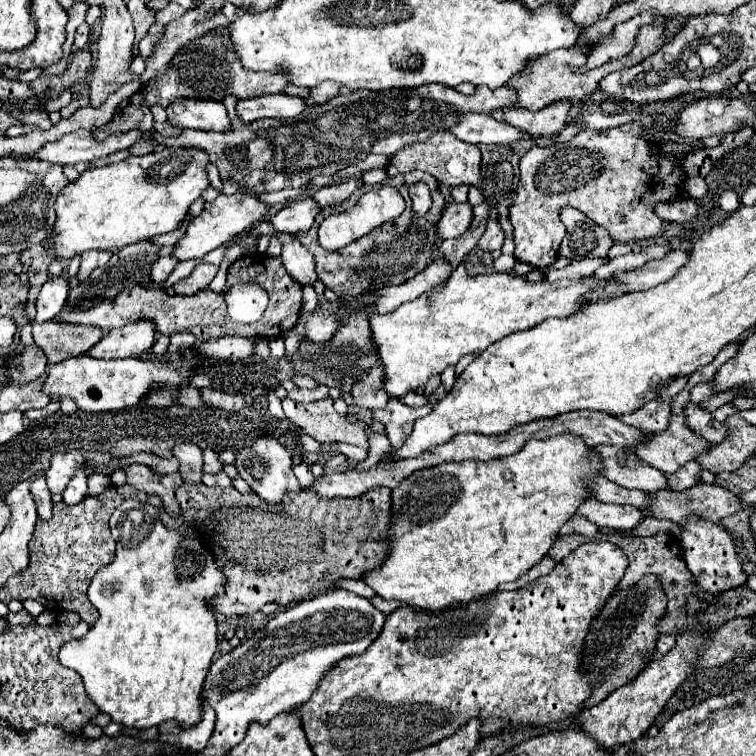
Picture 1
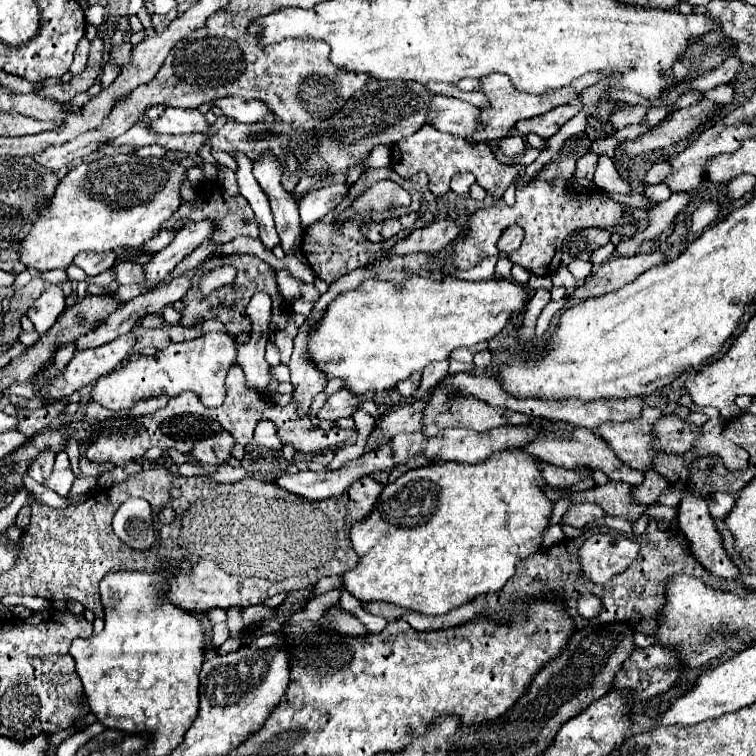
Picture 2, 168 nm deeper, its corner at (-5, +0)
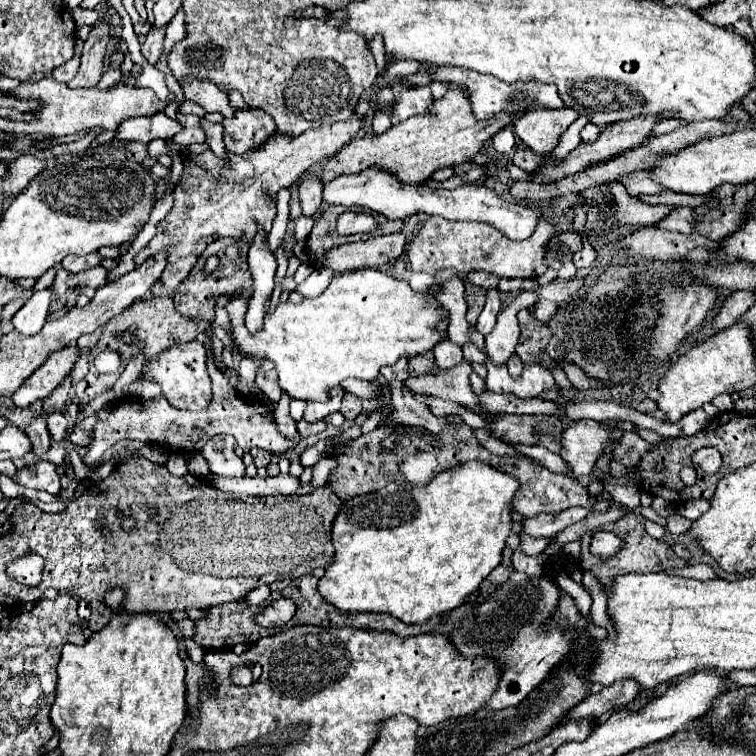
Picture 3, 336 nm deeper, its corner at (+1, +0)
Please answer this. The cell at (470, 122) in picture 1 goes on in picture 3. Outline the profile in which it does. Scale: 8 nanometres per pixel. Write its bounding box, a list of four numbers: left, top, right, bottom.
[392,87,434,121]

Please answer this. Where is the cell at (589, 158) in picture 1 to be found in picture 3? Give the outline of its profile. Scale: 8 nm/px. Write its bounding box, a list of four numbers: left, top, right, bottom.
[406,217,556,277]

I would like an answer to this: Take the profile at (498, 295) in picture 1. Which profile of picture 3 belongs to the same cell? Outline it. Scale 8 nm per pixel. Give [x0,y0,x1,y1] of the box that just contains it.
[226,269,448,401]

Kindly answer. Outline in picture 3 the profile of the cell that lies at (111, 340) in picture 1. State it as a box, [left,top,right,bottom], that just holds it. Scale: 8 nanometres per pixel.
[12,345,82,407]

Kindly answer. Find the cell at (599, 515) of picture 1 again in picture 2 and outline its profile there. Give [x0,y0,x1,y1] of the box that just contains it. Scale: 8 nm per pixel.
[560,503,606,527]

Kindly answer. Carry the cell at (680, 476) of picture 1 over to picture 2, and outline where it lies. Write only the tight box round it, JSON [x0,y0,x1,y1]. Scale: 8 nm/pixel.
[634,471,668,503]

